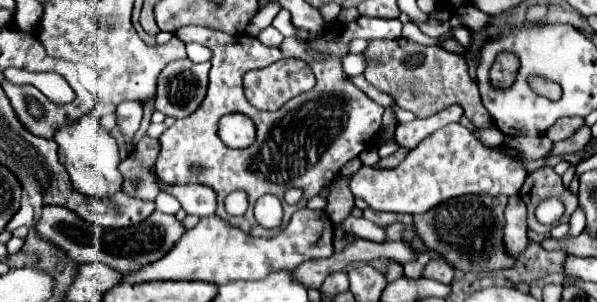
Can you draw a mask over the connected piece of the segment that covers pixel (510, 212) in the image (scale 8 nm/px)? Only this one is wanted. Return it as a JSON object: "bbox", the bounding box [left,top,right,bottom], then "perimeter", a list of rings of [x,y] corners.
{"bbox":[503,196,529,258],"perimeter":[[[519,196],[509,198],[509,204],[505,208],[505,226],[503,226],[503,244],[507,246],[507,254],[511,258],[517,258],[529,244],[527,235],[527,208]]]}

